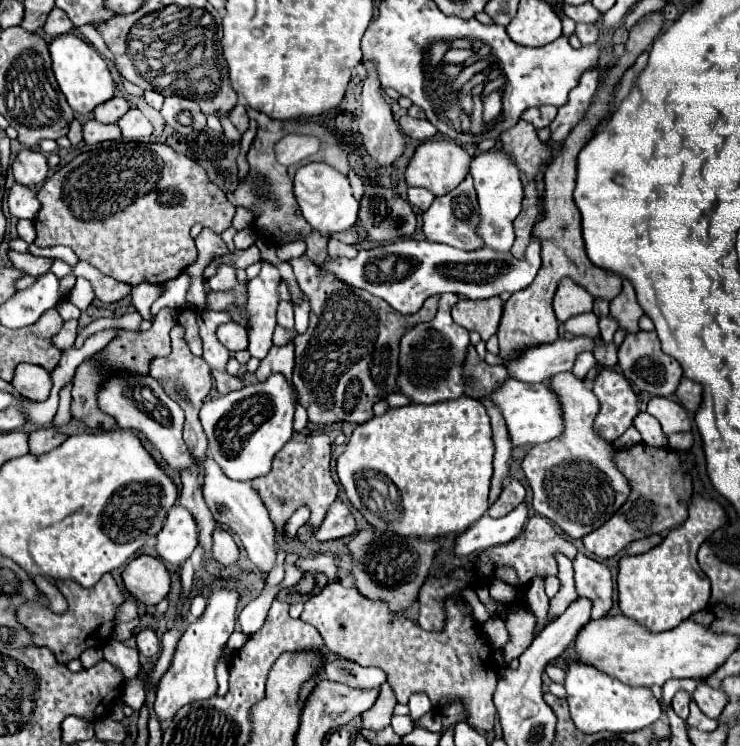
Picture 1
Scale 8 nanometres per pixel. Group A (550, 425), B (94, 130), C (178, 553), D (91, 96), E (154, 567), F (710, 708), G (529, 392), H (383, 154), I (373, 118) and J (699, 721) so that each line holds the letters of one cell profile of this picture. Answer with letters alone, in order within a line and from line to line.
A G
B
C
D
E
F
H I
J

